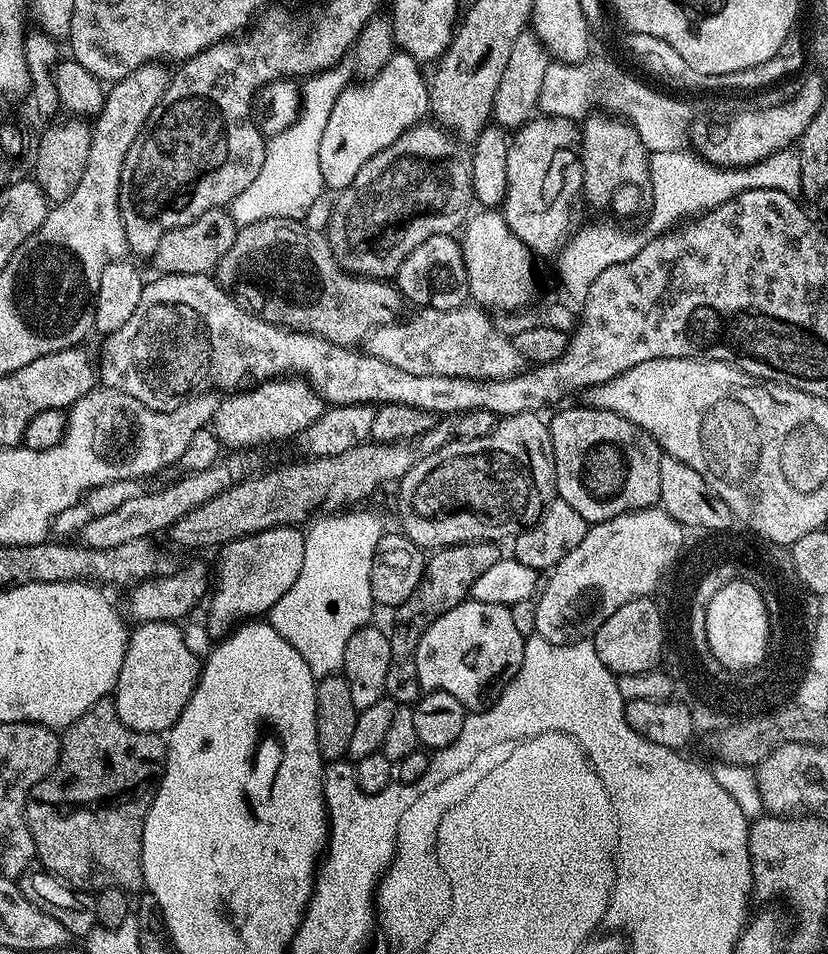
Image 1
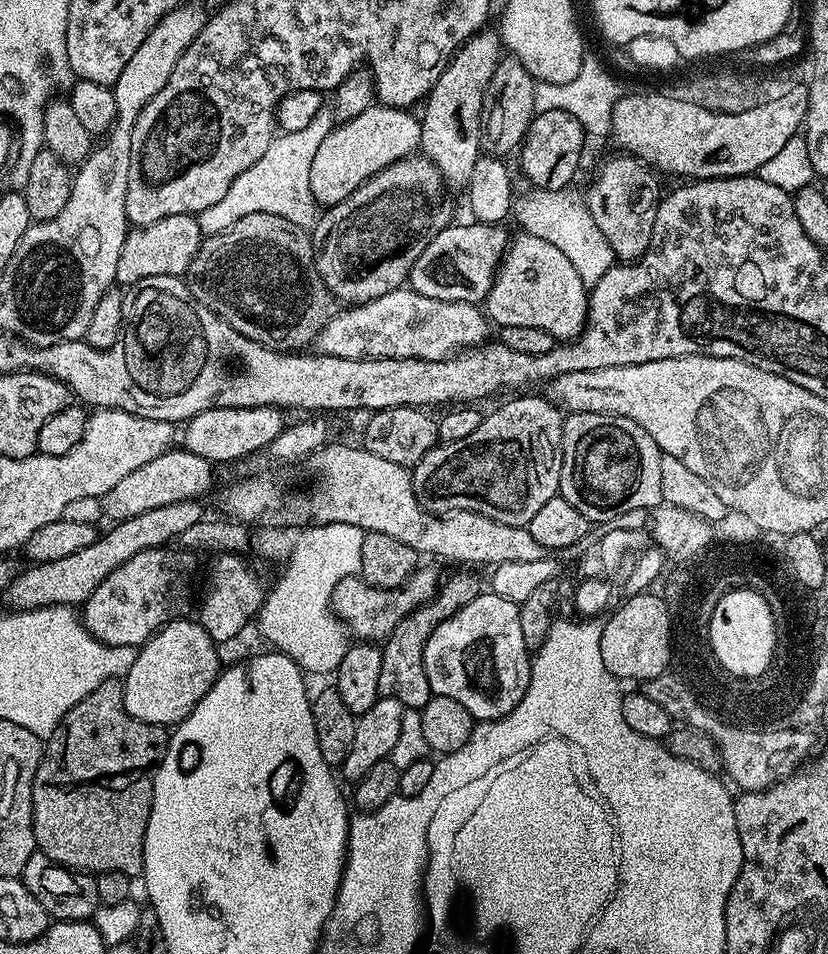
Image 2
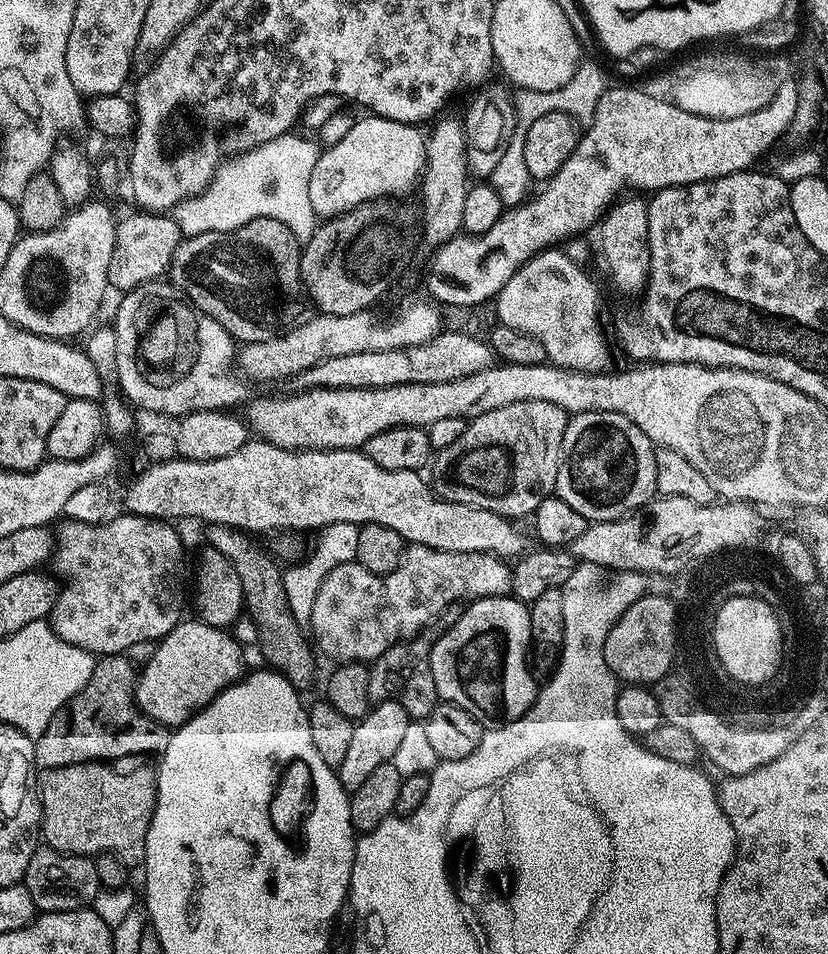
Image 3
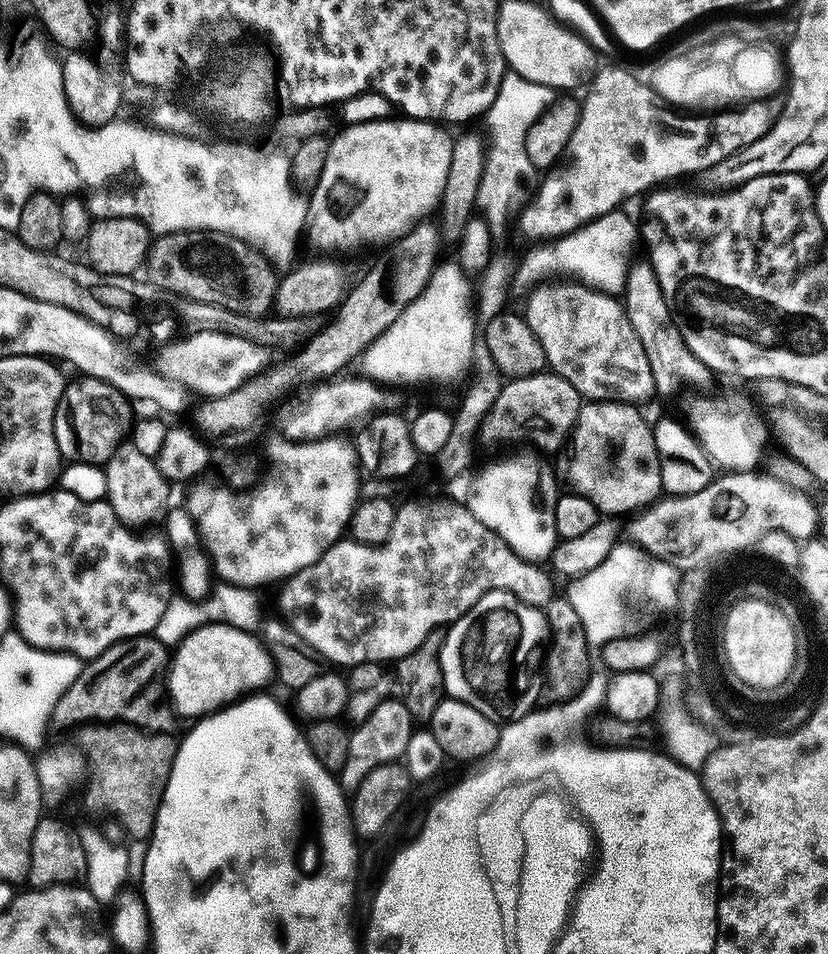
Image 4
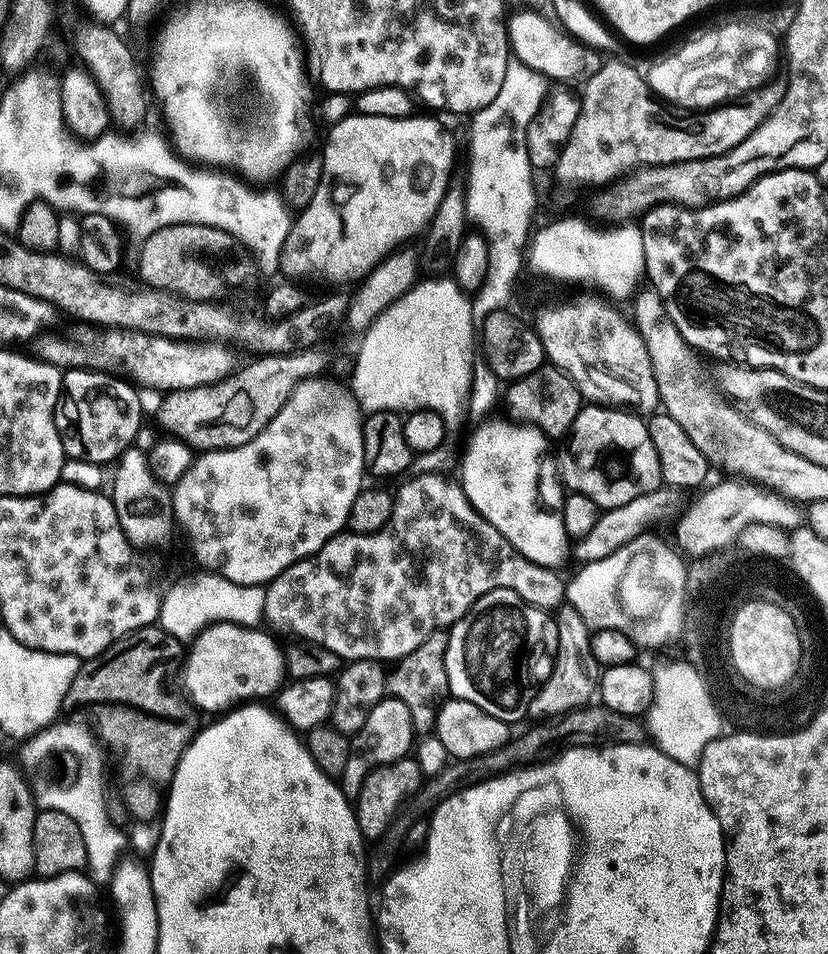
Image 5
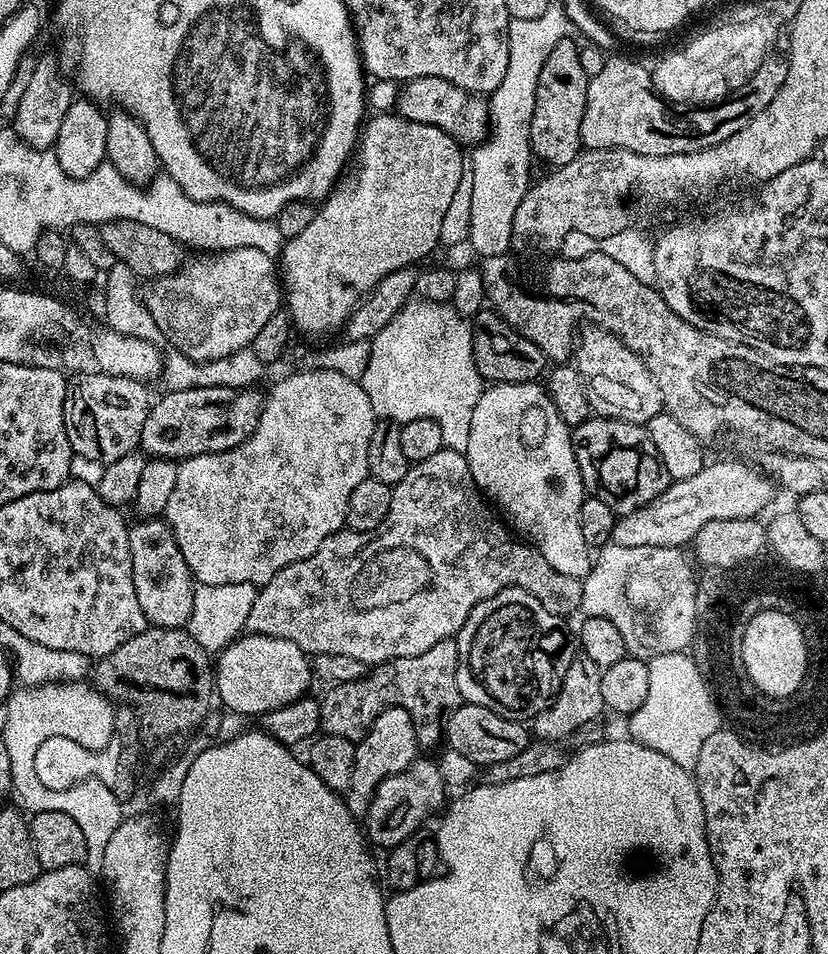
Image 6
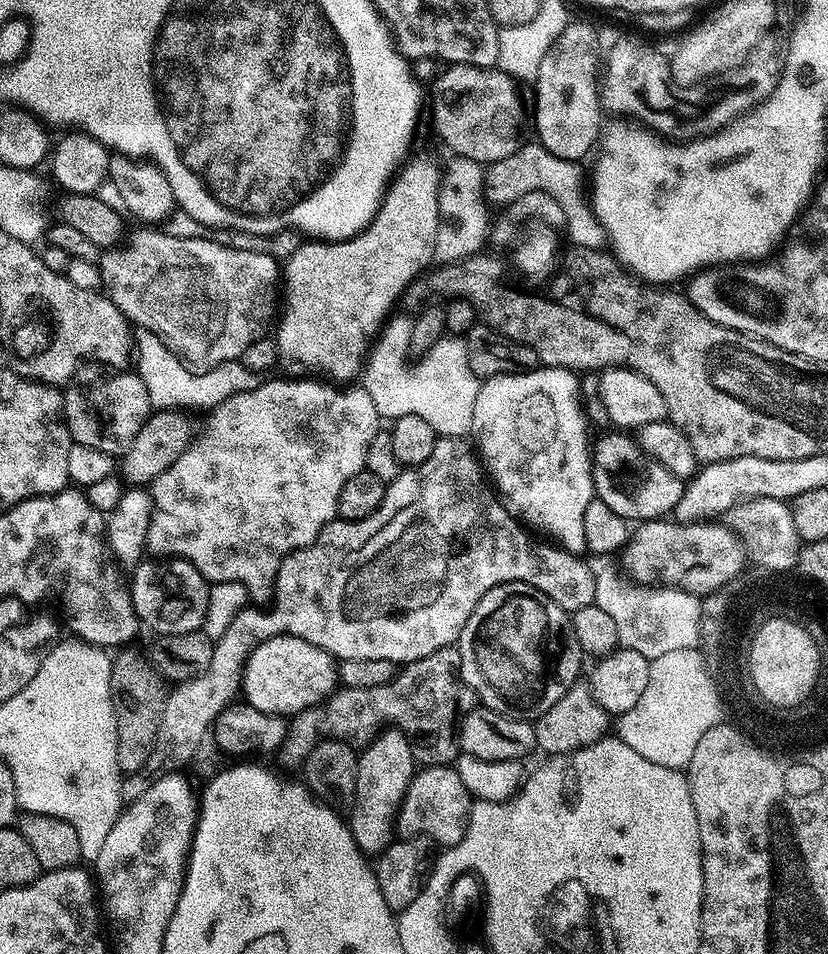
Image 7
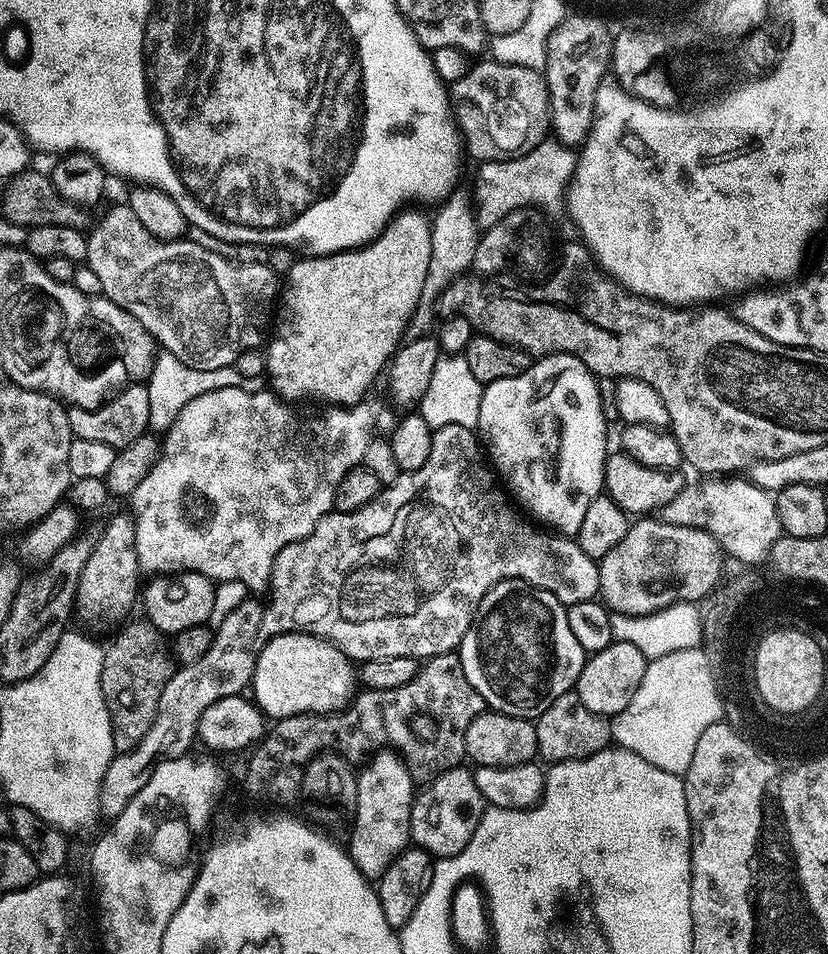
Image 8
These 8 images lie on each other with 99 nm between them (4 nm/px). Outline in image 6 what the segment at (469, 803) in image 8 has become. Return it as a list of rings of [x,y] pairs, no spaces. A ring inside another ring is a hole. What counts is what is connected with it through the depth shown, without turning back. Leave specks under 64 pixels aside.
[[[435,759],[412,760],[410,766],[406,766],[406,770],[386,778],[378,786],[378,790],[374,790],[374,798],[370,798],[368,812],[362,818],[367,839],[375,847],[377,844],[378,847],[384,848],[383,850],[391,850],[401,844],[406,837],[417,835],[423,829],[420,827],[436,811],[439,813],[445,807],[444,792],[446,793],[446,785],[440,773],[439,763]]]

